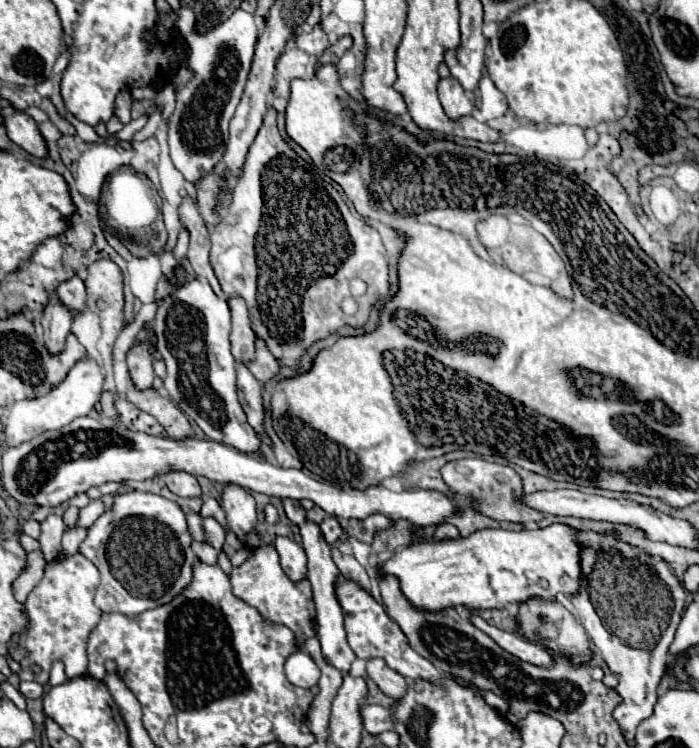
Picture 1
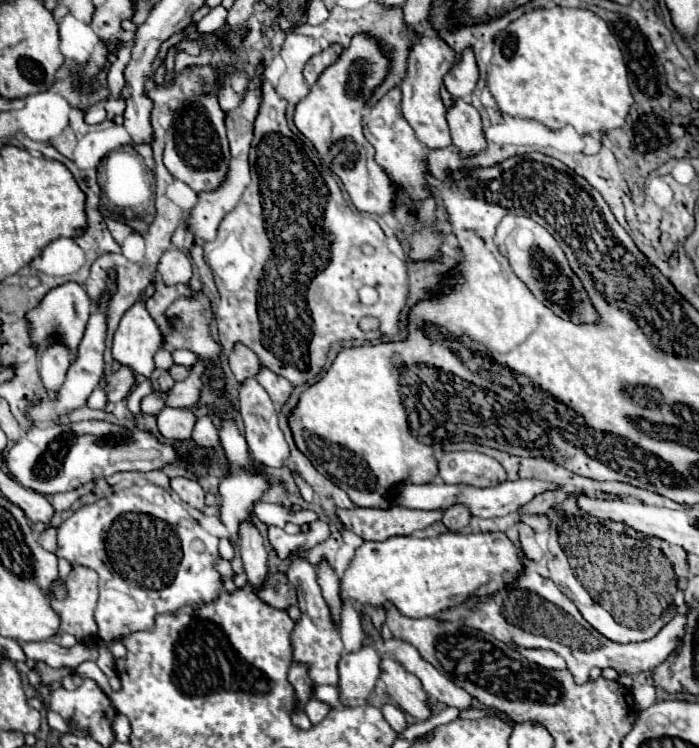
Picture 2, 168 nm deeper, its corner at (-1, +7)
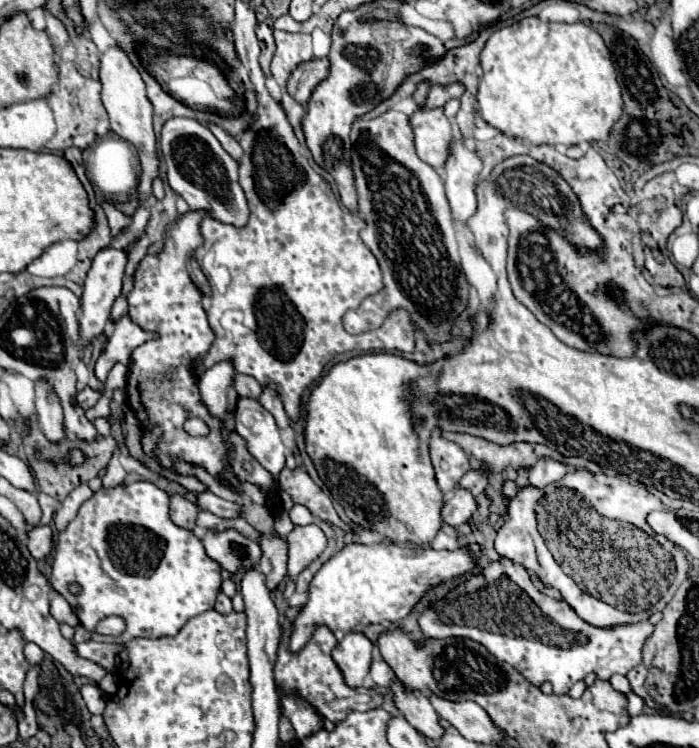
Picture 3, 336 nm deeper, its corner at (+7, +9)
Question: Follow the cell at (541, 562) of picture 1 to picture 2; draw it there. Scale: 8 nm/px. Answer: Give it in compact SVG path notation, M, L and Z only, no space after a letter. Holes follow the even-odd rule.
M443 533L439 537L391 537L383 543L363 543L357 547L351 565L339 579L341 599L353 605L389 607L393 605L401 615L411 619L433 617L443 609L463 603L469 597L489 597L515 581L523 569L523 551L513 545L503 533Z

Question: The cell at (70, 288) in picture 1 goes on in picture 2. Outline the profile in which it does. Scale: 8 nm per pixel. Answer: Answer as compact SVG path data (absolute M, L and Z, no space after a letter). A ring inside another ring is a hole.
M65 283L59 285L57 289L51 289L41 303L27 313L27 329L31 333L31 343L33 347L41 347L49 341L59 341L63 343L71 355L77 353L77 345L83 339L85 325L91 315L91 299L85 289L81 289L79 283Z

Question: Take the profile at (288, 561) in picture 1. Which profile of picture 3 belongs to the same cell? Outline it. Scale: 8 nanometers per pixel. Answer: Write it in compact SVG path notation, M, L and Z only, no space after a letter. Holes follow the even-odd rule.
M289 607L287 613L285 613L285 623L283 623L283 633L281 633L281 643L279 643L279 651L277 651L277 661L275 661L275 667L273 667L273 675L275 675L275 681L281 689L285 691L297 691L303 699L307 699L325 719L337 723L339 719L345 719L345 715L349 711L369 711L369 709L375 709L381 705L381 695L373 689L363 689L363 687L357 687L357 689L351 689L343 683L343 675L339 671L339 667L335 665L335 661L331 659L331 651L333 647L337 645L337 639L333 637L331 629L325 627L325 625L317 625L311 639L303 645L303 649L299 651L291 651L289 647L289 641L291 641L291 633L293 633L293 623L295 623L295 617L299 615L303 607ZM361 695L369 695L371 701L367 703L357 703L353 701L349 709L345 711L335 711L331 707L333 701L339 701L339 699L353 699L353 697L361 697Z

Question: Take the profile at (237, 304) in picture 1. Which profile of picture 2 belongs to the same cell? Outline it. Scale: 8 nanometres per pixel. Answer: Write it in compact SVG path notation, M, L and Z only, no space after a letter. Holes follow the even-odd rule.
M235 345L231 349L229 365L231 365L231 371L233 371L237 383L243 383L245 379L255 377L259 373L259 369L261 369L257 355L251 349L247 349L245 345Z

